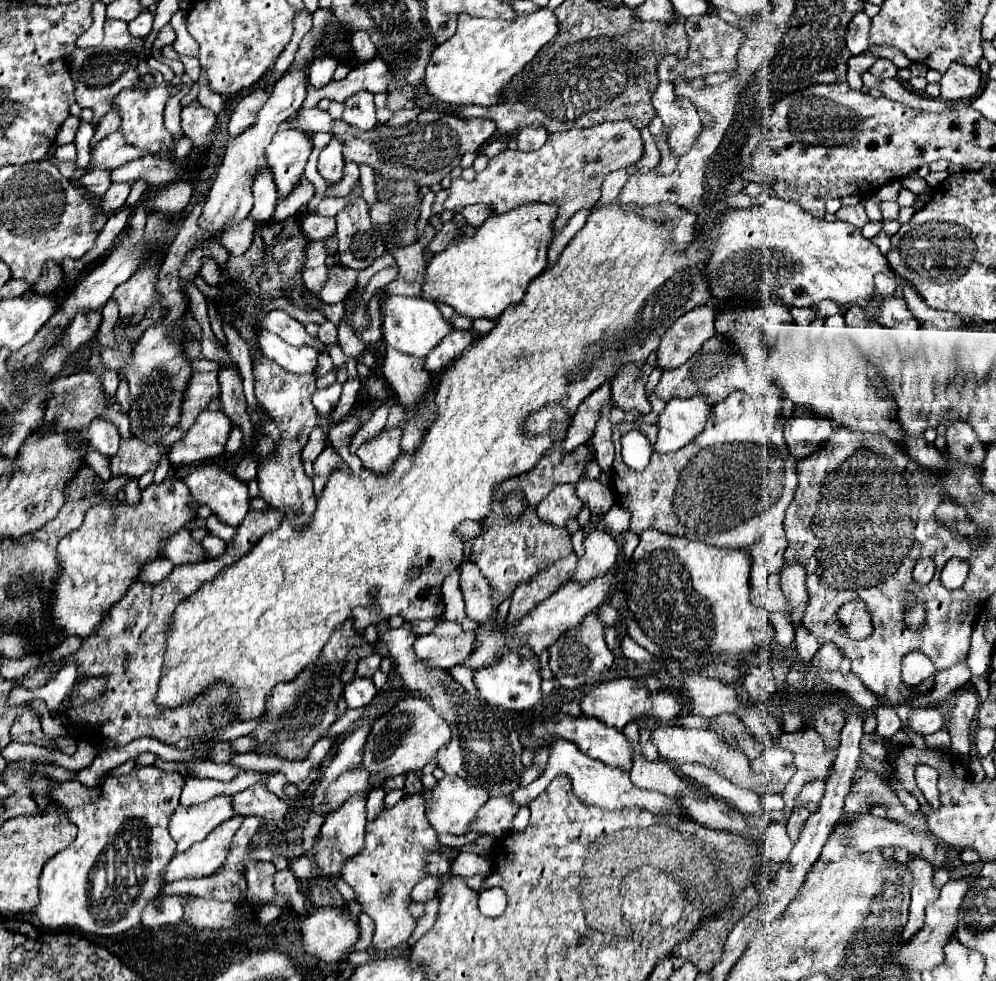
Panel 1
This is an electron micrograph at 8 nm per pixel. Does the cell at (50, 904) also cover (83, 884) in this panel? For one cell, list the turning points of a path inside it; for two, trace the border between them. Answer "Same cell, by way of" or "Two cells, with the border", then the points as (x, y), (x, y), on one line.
Same cell, by way of (59, 891)

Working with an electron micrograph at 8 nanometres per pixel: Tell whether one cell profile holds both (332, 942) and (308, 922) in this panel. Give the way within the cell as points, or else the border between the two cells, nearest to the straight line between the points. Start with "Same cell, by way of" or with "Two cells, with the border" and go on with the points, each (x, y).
Same cell, by way of (324, 928)

